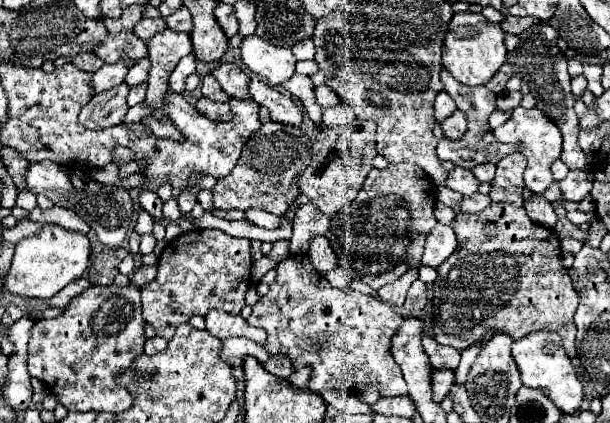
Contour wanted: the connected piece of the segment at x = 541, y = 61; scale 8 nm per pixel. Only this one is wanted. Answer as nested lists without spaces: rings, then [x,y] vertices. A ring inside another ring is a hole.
[[[545,21],[531,25],[525,33],[519,35],[519,43],[513,51],[509,51],[507,61],[511,63],[511,67],[515,67],[513,73],[521,75],[525,89],[537,99],[537,109],[541,109],[561,129],[561,135],[563,135],[561,161],[569,169],[589,169],[591,163],[587,155],[581,151],[581,147],[577,145],[579,127],[577,127],[577,113],[573,111],[575,97],[571,93],[571,77],[567,73],[567,59],[563,51],[557,47],[557,37],[559,33],[553,31],[553,27]]]

